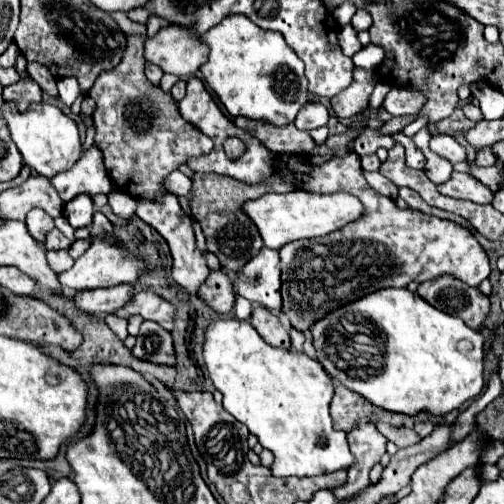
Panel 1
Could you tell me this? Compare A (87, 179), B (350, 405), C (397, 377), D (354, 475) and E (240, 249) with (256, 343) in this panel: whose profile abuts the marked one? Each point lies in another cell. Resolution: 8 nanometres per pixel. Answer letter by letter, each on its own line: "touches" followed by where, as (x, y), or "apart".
A: apart
B: touches (330, 412)
C: touches (325, 370)
D: touches (350, 451)
E: apart

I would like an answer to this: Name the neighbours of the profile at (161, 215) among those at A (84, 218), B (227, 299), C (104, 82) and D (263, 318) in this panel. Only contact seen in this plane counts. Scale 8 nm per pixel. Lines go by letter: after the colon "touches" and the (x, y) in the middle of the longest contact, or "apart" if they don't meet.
A: apart
B: touches (202, 282)
C: touches (151, 199)
D: apart

